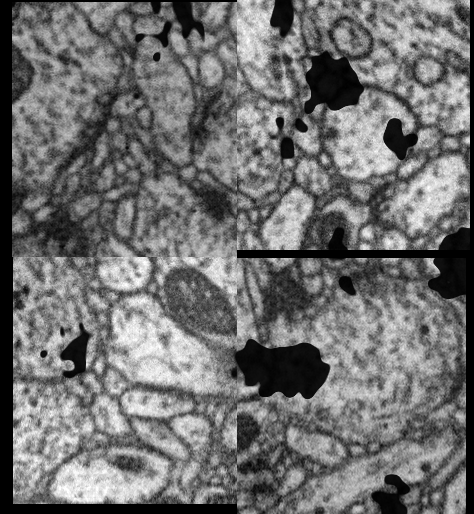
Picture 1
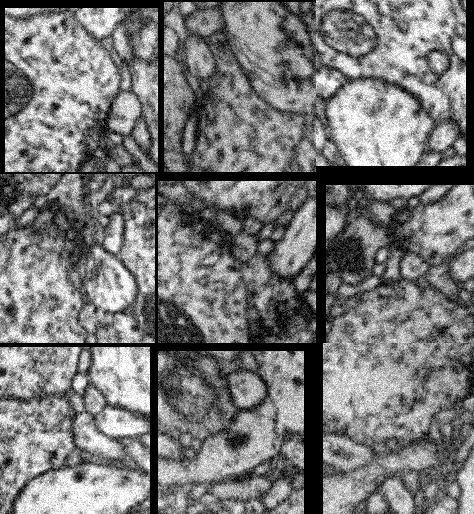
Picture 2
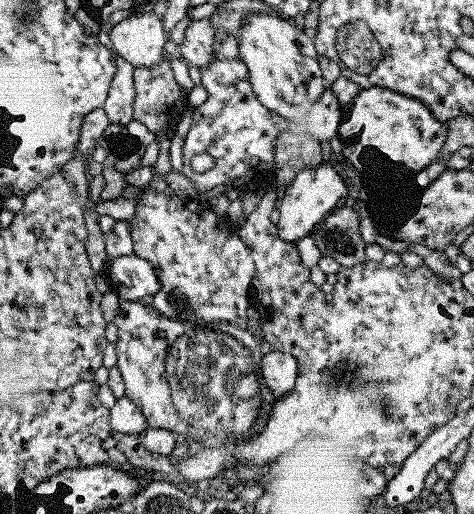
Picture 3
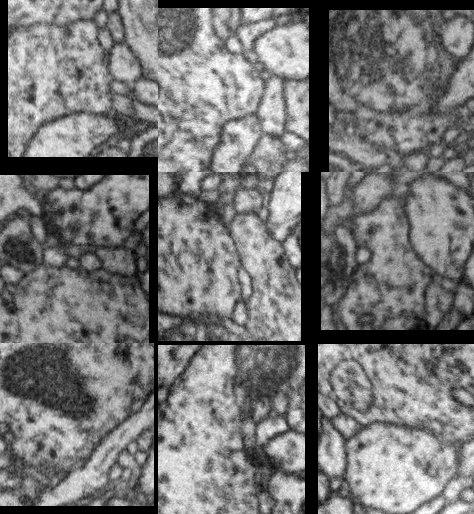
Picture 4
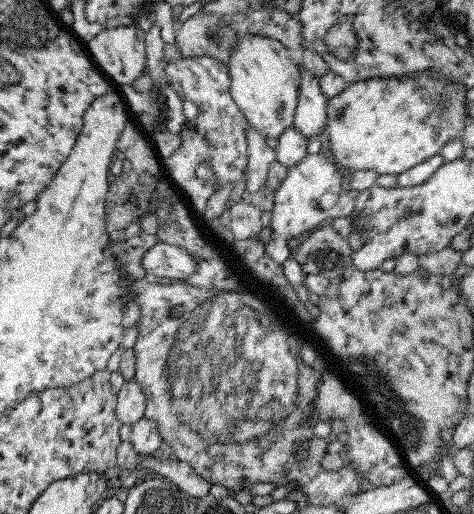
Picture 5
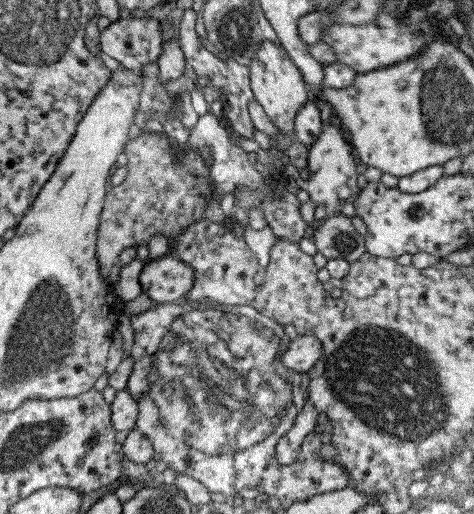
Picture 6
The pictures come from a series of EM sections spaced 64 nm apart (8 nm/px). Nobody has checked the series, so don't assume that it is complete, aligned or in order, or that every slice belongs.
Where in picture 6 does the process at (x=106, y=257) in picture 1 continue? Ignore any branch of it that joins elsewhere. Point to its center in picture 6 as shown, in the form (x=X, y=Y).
(x=170, y=282)

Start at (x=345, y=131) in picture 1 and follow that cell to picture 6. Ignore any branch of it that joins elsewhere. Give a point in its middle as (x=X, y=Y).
(x=425, y=111)

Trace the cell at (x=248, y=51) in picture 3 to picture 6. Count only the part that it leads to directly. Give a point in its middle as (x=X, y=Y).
(x=275, y=82)

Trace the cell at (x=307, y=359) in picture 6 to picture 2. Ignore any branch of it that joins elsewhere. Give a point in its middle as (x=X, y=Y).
(x=247, y=388)

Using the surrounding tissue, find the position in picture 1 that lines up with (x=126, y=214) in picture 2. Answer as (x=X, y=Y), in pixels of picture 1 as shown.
(x=139, y=206)

